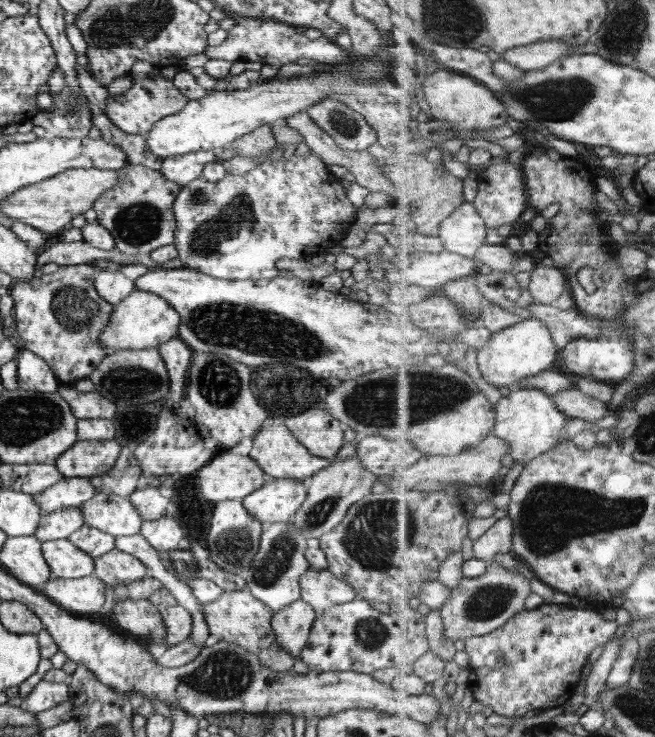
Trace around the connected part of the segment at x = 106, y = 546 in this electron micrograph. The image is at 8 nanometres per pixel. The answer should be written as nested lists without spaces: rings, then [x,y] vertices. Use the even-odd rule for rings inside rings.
[[[86,524],[82,525],[76,532],[73,532],[67,539],[76,548],[80,548],[80,551],[92,556],[92,559],[106,555],[116,548],[115,537]]]

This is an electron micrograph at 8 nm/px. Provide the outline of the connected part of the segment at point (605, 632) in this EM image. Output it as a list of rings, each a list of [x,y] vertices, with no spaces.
[[[566,600],[544,602],[535,609],[528,609],[510,619],[502,628],[484,636],[466,639],[470,655],[470,698],[494,708],[506,717],[522,717],[530,710],[546,710],[564,706],[578,692],[584,680],[584,668],[598,646],[606,646],[618,636],[620,622],[606,620],[602,611],[594,607],[578,608]]]

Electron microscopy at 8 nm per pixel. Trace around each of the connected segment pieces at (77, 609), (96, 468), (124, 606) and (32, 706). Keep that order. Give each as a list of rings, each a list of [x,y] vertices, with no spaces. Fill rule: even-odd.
[[[95,574],[75,579],[50,578],[39,589],[54,604],[79,616],[95,613],[104,604],[107,584]]]
[[[76,441],[72,448],[63,452],[53,464],[68,478],[91,478],[108,472],[121,453],[118,441]]]
[[[148,599],[116,602],[111,613],[120,628],[134,635],[150,636],[152,630],[163,624],[163,614]]]
[[[43,678],[33,688],[33,691],[22,700],[22,710],[37,714],[52,708],[66,699],[70,699],[70,687],[67,682],[48,682]]]

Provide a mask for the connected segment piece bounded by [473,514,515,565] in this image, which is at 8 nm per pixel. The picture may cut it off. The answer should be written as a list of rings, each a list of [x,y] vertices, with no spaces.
[[[510,514],[500,519],[486,535],[474,540],[474,558],[495,565],[498,554],[514,554],[514,519]]]

